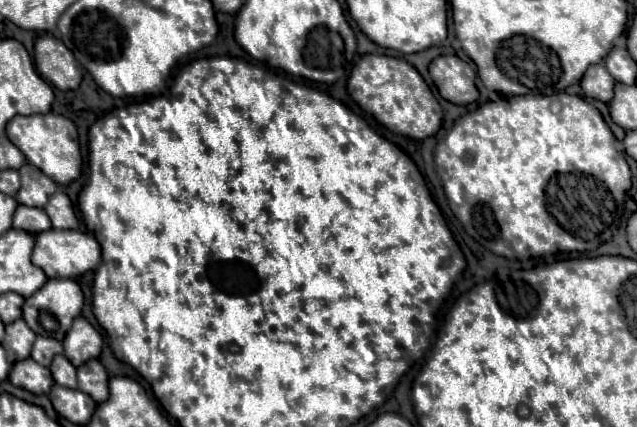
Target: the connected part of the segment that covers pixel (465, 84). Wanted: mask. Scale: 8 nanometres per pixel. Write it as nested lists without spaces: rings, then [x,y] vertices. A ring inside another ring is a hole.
[[[438,56],[430,62],[430,76],[440,96],[454,104],[472,104],[478,98],[476,74],[458,56]]]

